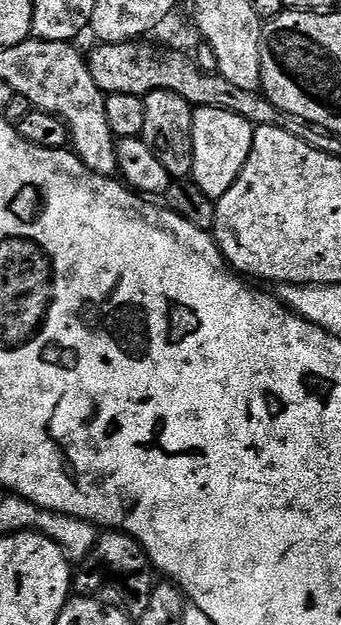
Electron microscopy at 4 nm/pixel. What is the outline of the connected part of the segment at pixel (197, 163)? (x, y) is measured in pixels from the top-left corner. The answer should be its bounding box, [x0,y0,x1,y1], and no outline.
[191,106,255,200]

